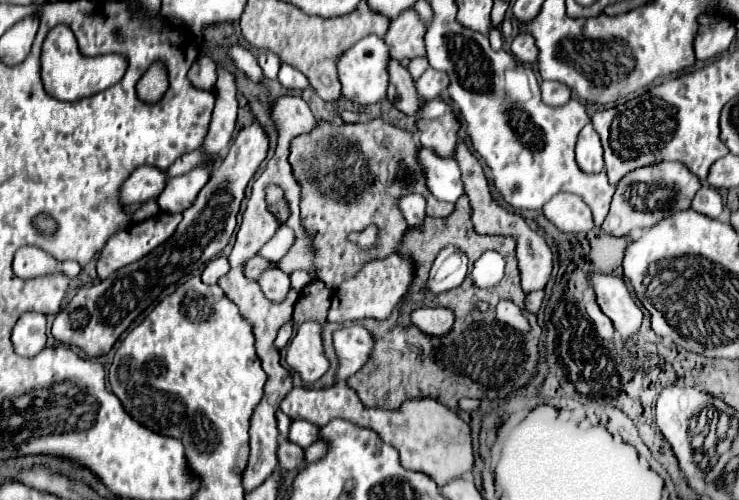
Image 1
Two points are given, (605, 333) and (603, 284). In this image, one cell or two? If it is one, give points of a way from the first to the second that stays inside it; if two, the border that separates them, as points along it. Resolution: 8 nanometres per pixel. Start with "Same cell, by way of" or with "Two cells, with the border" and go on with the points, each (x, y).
Two cells, with the border (591, 288), (595, 291), (596, 301), (602, 313), (612, 320), (614, 327)

